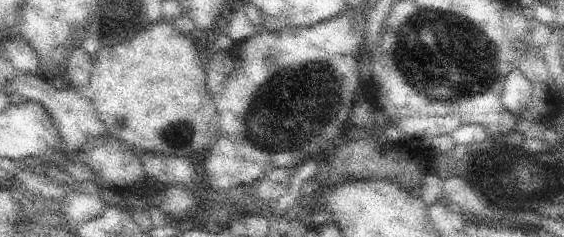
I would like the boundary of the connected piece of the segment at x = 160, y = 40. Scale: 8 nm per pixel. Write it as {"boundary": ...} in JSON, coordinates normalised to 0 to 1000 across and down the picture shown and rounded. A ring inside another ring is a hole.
{"boundary":[[[305,93],[266,101],[266,118],[255,118],[223,177],[184,194],[167,253],[156,414],[195,574],[216,608],[227,608],[238,641],[340,667],[351,700],[362,684],[362,658],[372,641],[372,616],[390,565],[383,422],[365,371],[365,253],[358,253],[358,228],[348,219],[340,169],[323,152]]]}

